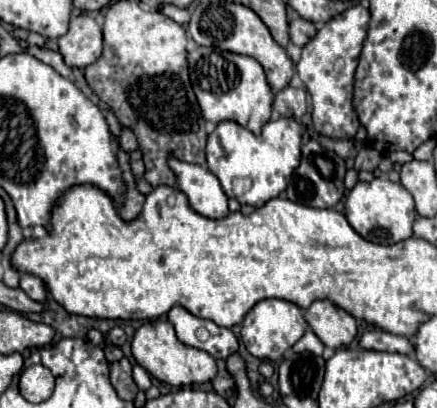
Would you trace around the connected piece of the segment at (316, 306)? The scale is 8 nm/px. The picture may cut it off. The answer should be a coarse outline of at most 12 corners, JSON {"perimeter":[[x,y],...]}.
{"perimeter":[[327,299],[303,315],[331,349],[357,335],[355,317]]}

